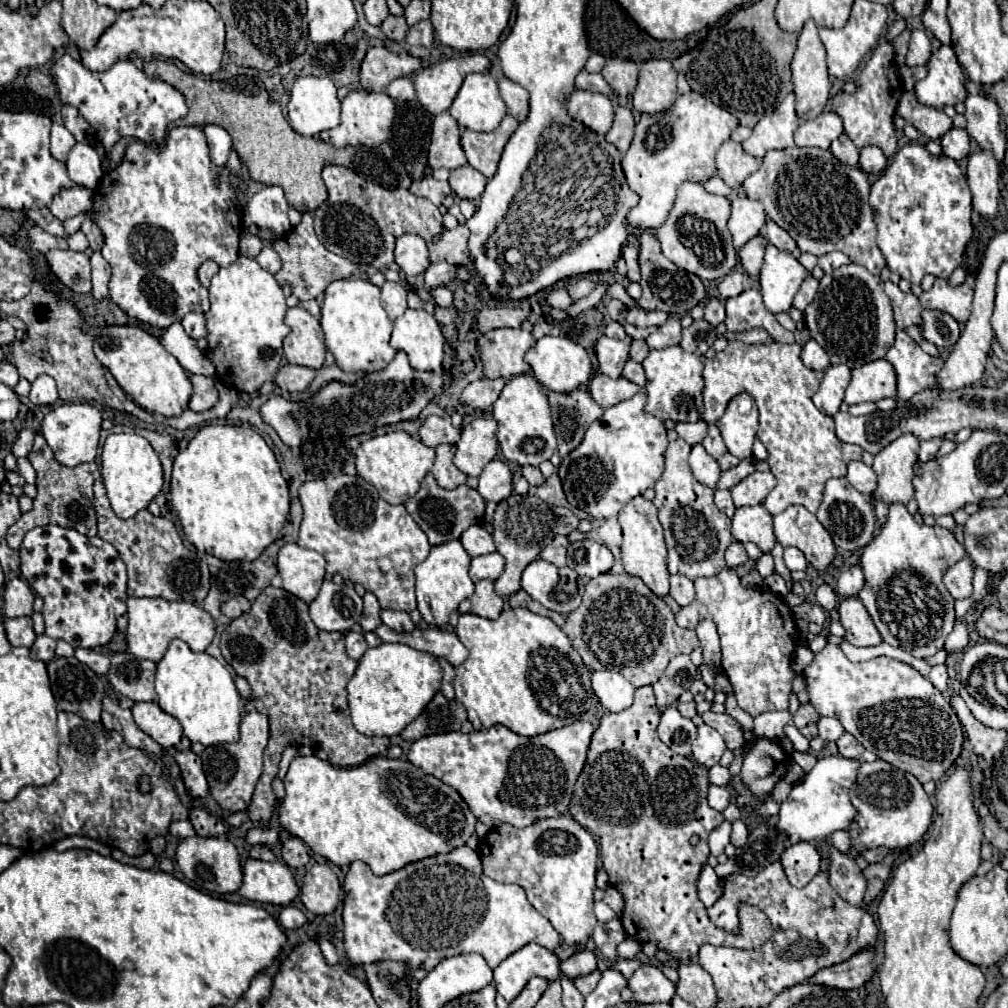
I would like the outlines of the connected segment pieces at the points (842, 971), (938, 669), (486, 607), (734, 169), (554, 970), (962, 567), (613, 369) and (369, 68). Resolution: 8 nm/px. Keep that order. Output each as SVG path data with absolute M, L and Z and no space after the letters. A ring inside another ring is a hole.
M865 949L841 965L833 965L829 969L817 971L811 979L807 979L807 983L849 991L849 989L863 987L865 981L869 981L869 977L873 975L875 975L873 951Z
M935 665L933 671L929 673L929 681L935 685L935 689L945 693L945 689L947 689L947 667L945 665Z
M491 581L475 583L475 593L459 605L459 613L473 613L487 619L497 619L503 609L503 599L495 593Z
M727 141L717 157L715 157L715 163L717 163L717 175L731 187L739 187L751 173L755 173L759 169L759 159L755 157L749 157L741 143L735 143L735 141Z
M527 943L501 961L493 969L493 975L497 991L511 1003L531 977L545 977L549 981L559 979L559 959L549 949L537 943Z
M965 555L959 563L949 567L943 575L943 583L953 599L965 599L973 593L971 587L973 581L973 561L969 555Z
M603 335L597 339L595 353L599 359L601 373L605 373L611 379L617 379L621 377L625 361L629 359L629 343Z
M369 47L359 67L359 89L365 93L385 91L389 81L411 75L423 67L423 59L409 53L393 53L387 47Z

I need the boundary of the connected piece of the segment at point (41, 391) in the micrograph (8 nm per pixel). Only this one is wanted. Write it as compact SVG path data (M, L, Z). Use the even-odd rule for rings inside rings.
M39 377L37 381L33 381L29 399L37 405L53 405L59 401L59 393L55 387L55 381L51 377Z

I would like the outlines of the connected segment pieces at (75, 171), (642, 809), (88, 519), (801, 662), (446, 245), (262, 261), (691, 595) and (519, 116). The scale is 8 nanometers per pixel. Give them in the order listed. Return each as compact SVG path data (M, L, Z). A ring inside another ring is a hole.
M75 143L75 147L69 151L65 165L71 181L75 181L77 185L85 185L87 189L95 189L103 177L97 151L85 143Z
M651 685L635 689L635 701L629 709L601 717L591 737L587 763L575 783L575 791L569 805L571 817L595 837L599 837L601 865L607 871L611 885L623 895L625 901L621 923L627 937L639 943L655 941L657 949L667 951L675 961L687 961L697 957L699 947L705 943L735 949L759 949L765 941L773 937L769 917L761 909L751 905L739 907L740 931L738 934L731 934L725 929L717 929L711 923L707 909L697 895L697 877L709 859L707 837L717 825L725 821L725 817L723 813L711 809L707 803L707 767L699 765L697 761L691 761L689 757L673 753L657 737L659 719L661 711L655 705ZM691 835L701 837L701 843L697 847L689 845Z
M37 433L33 449L29 453L29 461L37 473L37 497L33 499L33 509L29 513L23 513L19 517L17 523L13 523L5 535L7 545L11 549L19 549L21 539L25 535L25 529L31 529L35 525L49 525L49 523L57 523L61 527L71 527L77 529L79 533L87 535L87 537L95 537L97 535L97 517L95 517L95 509L93 509L93 483L101 477L97 463L85 463L85 465L77 465L73 469L65 469L63 465L57 465L49 445L45 445L45 439L41 437L41 433Z
M799 645L795 651L795 661L793 661L793 669L795 671L803 671L809 663L813 661L813 653L807 645Z
M457 225L455 229L445 229L437 241L429 243L431 263L447 261L455 267L467 265L471 261L467 239L469 239L469 229L465 225Z
M265 245L265 247L259 251L259 255L255 257L255 261L257 261L265 271L269 271L269 273L277 273L277 271L281 269L281 259L279 259L279 255L277 255L269 245Z
M671 575L671 593L669 593L679 605L689 605L695 599L695 587L693 581L685 575Z
M501 79L499 91L501 91L501 97L503 97L509 113L519 123L523 123L527 119L527 113L529 113L529 93L521 85L513 83L511 79Z

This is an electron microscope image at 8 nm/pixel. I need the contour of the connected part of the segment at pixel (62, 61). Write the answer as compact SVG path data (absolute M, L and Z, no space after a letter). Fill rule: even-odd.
M63 53L51 67L59 97L63 105L73 105L89 123L89 133L103 143L105 159L109 159L111 147L121 137L135 137L147 145L159 145L167 135L167 125L187 115L183 95L161 79L149 79L131 61L117 61L103 73L89 71L81 61L75 61L69 53Z

